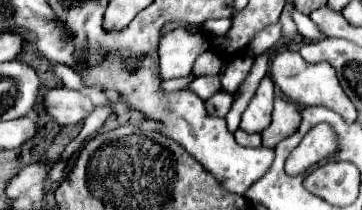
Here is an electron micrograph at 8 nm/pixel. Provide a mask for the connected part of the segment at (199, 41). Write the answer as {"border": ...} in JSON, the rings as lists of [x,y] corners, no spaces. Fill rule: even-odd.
{"border":[[[172,30],[160,40],[160,76],[162,80],[188,76],[196,58],[208,50],[208,40],[202,32],[190,34],[186,30]]]}

